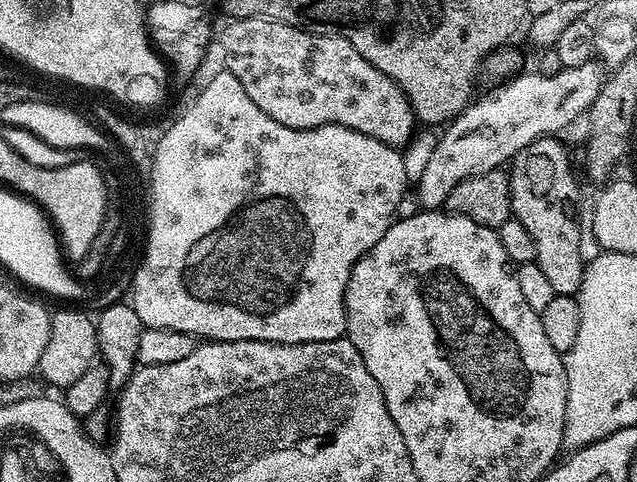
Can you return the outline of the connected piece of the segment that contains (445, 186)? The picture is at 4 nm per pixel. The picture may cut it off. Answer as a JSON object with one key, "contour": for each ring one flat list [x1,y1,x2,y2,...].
{"contour":[[594,61,579,67,563,67,560,73,552,77,526,74,519,73,505,80,483,99,475,98,470,106,450,120,443,130,447,131,437,136,429,164,416,184,419,208,441,208,448,193,452,193,460,181,480,173,497,171,509,164,514,155,520,153,520,149,532,145,532,141,562,133,558,131,589,112,600,93,604,78,603,68]]}

